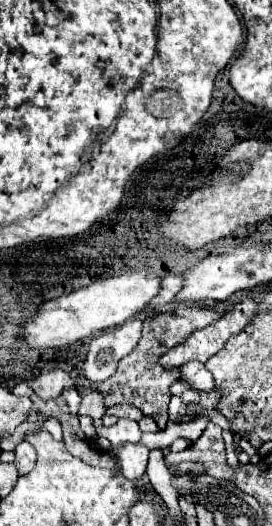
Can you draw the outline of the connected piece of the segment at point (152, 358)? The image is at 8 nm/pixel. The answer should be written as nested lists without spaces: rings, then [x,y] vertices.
[[[185,303],[185,305],[177,305],[175,311],[159,313],[151,319],[145,319],[139,345],[127,357],[123,357],[119,361],[115,375],[111,375],[111,379],[105,379],[103,383],[91,383],[89,389],[99,391],[103,395],[105,407],[111,407],[111,405],[117,405],[117,403],[135,405],[137,409],[141,409],[143,415],[153,417],[155,423],[159,425],[159,429],[165,429],[165,425],[167,425],[167,403],[171,399],[169,385],[179,381],[179,369],[167,371],[167,369],[159,367],[159,355],[167,353],[167,349],[183,343],[183,339],[187,339],[187,335],[191,335],[191,331],[207,327],[219,315],[223,315],[223,313],[201,309],[199,305],[187,305]]]

